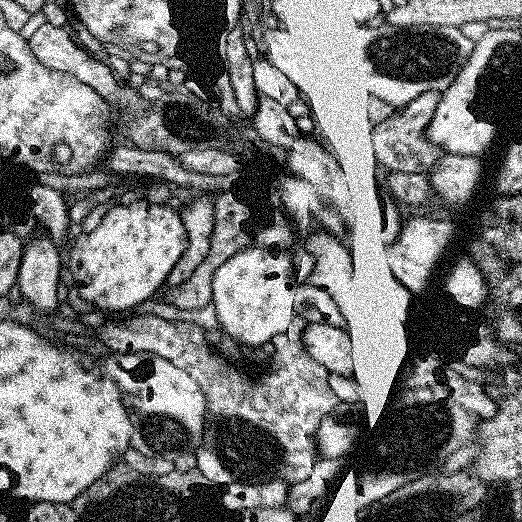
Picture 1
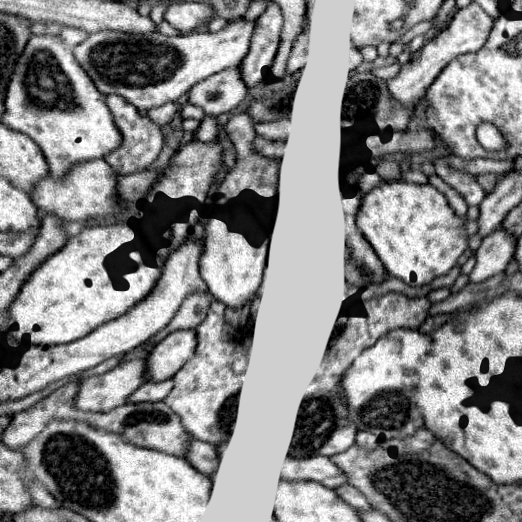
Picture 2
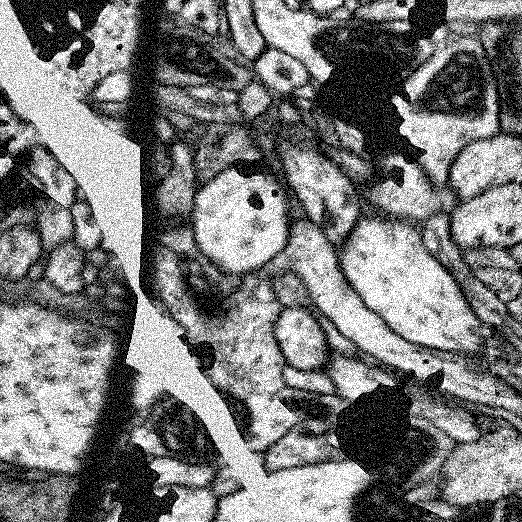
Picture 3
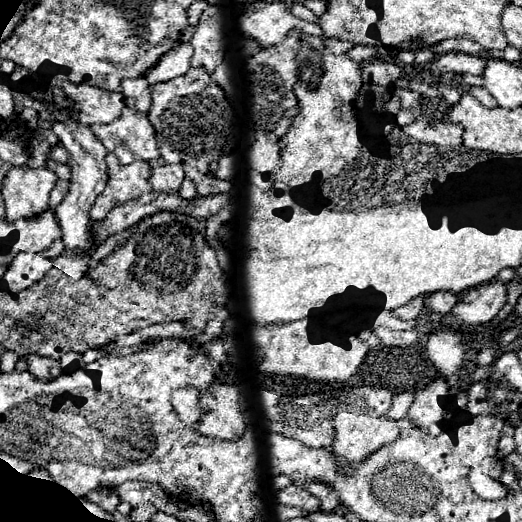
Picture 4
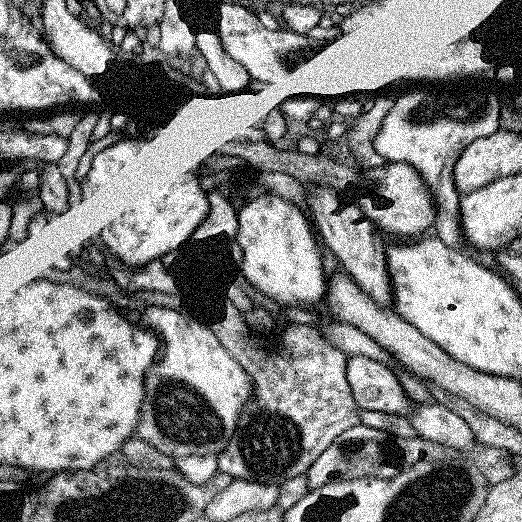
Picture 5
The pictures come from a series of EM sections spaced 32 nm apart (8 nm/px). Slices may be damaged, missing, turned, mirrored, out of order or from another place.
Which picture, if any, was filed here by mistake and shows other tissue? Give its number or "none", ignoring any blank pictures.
4

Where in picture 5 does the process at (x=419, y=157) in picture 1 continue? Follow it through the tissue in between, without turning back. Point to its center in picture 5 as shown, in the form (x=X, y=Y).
(x=369, y=125)

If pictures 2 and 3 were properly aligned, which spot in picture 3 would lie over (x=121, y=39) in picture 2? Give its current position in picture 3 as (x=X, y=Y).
(x=384, y=30)

